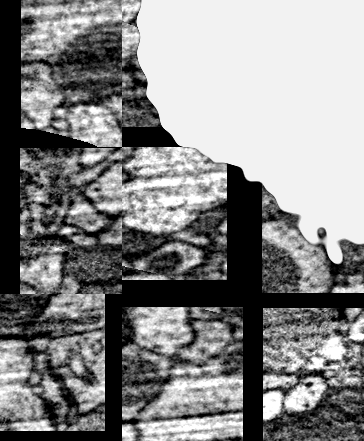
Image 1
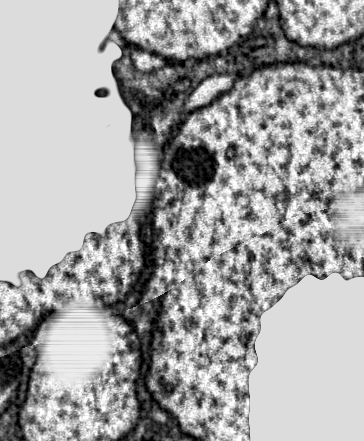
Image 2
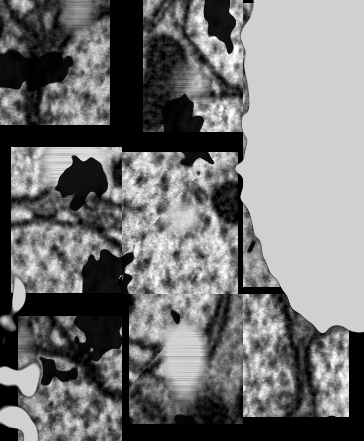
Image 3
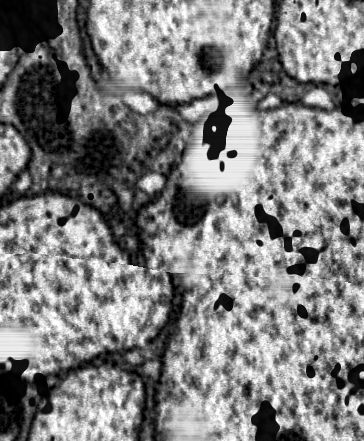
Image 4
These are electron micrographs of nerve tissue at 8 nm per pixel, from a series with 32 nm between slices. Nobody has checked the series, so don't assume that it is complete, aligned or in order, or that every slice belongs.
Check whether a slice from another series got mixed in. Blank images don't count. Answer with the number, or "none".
1

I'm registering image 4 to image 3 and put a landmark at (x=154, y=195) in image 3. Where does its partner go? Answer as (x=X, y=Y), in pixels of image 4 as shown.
(x=290, y=220)

